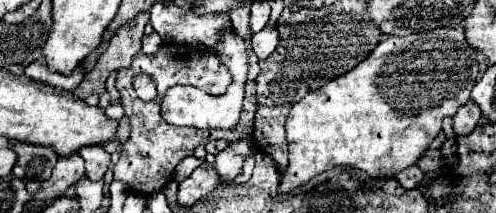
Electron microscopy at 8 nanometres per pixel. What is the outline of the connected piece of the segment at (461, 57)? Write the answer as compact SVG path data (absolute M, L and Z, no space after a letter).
M438 27L430 33L408 37L384 37L358 67L322 85L318 91L312 91L292 107L286 119L290 161L282 171L278 193L290 193L336 165L360 169L372 179L392 179L396 173L416 165L424 157L430 143L442 131L442 119L452 117L458 107L470 101L476 79L478 51L466 43L464 33L452 27Z

